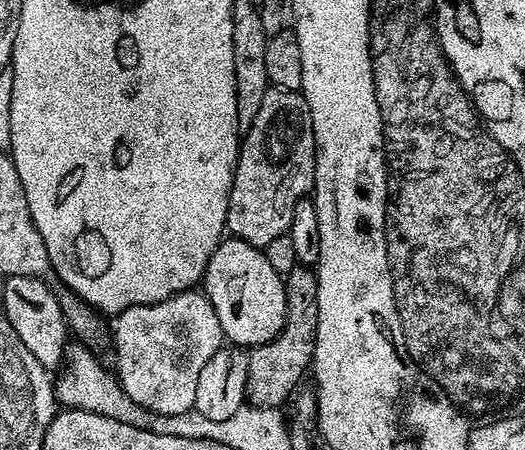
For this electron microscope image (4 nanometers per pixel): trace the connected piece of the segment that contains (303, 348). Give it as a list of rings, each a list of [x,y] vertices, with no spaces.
[[[302,264],[293,268],[284,279],[286,288],[286,324],[273,340],[252,347],[248,353],[245,396],[248,403],[259,407],[282,407],[283,402],[292,397],[298,389],[303,372],[310,367],[315,354],[317,334],[317,282],[316,273]]]

